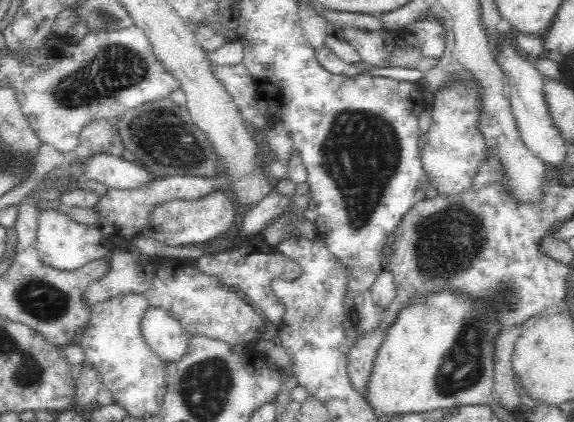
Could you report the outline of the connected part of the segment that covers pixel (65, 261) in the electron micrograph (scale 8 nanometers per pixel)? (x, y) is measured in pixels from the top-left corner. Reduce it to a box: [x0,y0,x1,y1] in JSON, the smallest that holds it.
[37,209,109,271]

